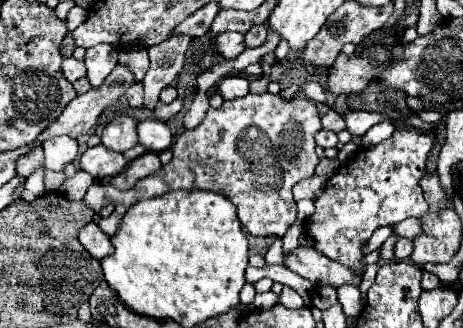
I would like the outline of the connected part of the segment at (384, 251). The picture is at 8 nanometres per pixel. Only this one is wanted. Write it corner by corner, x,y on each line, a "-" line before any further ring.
391,236
391,238
387,238
387,242
383,242
383,246
381,246
381,260
391,262
395,258
395,242
397,242
397,236

